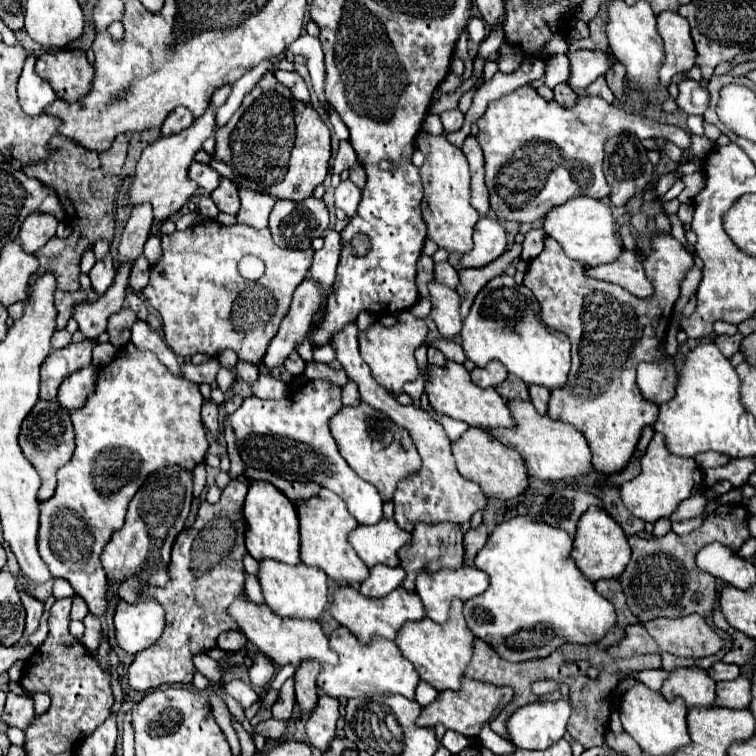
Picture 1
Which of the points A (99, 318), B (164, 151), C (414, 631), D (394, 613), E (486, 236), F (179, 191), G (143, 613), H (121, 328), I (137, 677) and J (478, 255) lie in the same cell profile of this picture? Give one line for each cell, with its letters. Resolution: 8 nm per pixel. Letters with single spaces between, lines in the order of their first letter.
A
B F
C
D
E J
G
H
I

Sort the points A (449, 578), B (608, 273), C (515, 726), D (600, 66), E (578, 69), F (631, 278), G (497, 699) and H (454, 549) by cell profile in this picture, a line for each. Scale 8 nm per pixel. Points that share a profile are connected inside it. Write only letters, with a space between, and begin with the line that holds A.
A
B F
C
D E
G
H

